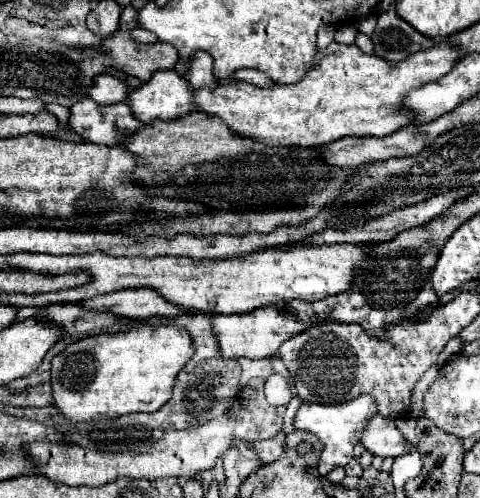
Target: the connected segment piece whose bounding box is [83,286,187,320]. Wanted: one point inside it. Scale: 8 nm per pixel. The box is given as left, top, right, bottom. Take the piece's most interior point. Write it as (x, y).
(141, 303)

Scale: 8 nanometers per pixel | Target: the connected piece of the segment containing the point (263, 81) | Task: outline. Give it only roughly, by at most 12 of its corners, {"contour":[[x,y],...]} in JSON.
{"contour":[[241,69],[231,78],[269,88],[273,81],[253,69]]}

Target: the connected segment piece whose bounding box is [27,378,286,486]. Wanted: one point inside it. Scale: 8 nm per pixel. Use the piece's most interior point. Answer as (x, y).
(188, 452)

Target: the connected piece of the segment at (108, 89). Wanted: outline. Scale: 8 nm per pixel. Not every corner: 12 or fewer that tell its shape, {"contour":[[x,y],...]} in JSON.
{"contour":[[97,74],[87,94],[99,104],[127,100],[127,84]]}

